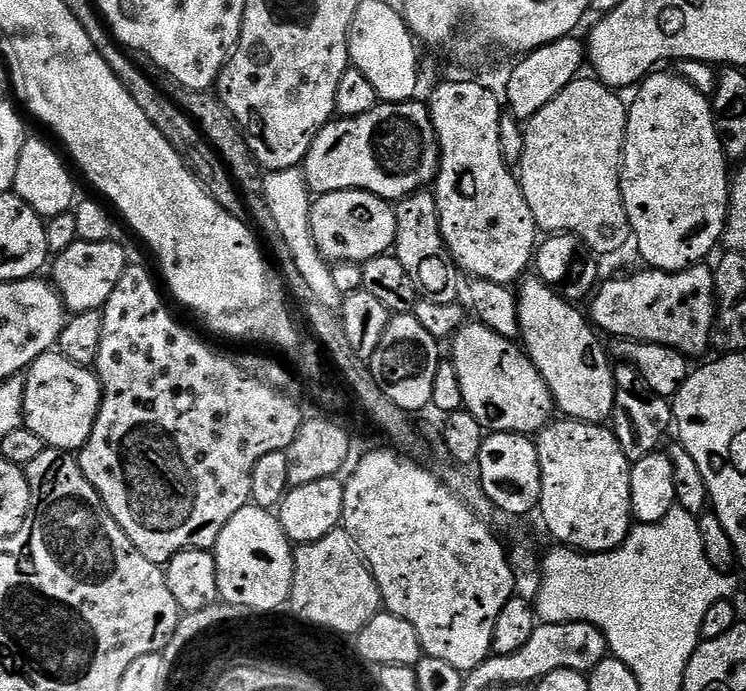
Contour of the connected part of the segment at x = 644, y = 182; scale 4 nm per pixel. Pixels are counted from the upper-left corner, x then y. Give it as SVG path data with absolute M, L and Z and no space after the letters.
M656 70L644 77L642 83L635 89L636 101L631 101L628 109L628 125L624 135L624 158L620 170L620 189L624 195L624 205L628 221L632 227L631 235L634 244L640 247L640 256L645 260L647 267L662 272L680 272L684 268L699 265L724 239L724 229L728 222L728 202L730 199L730 168L728 172L728 156L724 153L724 144L720 141L721 129L718 127L714 104L705 93L700 92L679 74L671 76L668 72Z

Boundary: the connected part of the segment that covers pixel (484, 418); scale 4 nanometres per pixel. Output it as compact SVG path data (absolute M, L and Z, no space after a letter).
M465 323L450 340L450 359L458 374L463 407L489 433L543 432L549 427L552 411L556 412L558 405L527 351L516 340L507 340L485 324L471 323Z

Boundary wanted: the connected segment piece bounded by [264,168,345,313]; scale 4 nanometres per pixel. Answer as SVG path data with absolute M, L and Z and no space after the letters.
M292 168L287 172L269 173L264 179L264 186L268 204L274 214L274 222L278 225L279 233L286 239L286 244L290 246L291 257L294 258L298 272L302 274L305 289L316 297L322 306L327 306L330 310L339 313L345 307L345 293L342 293L335 285L327 259L318 250L317 244L313 242L310 226L313 197L305 180L303 169Z

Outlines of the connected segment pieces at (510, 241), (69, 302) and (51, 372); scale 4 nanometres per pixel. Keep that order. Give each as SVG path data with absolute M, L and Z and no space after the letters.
M440 84L430 99L430 111L440 140L440 170L434 181L434 203L440 213L440 233L444 235L444 243L453 260L467 275L469 272L469 277L515 285L515 280L533 263L538 248L538 229L520 181L513 173L512 176L508 173L508 164L504 161L500 100L480 84Z
M77 238L61 252L55 253L50 264L51 283L64 299L69 313L100 312L108 303L110 294L118 286L122 274L130 267L130 260L124 248L115 239L106 242L90 242Z
M53 350L44 353L33 362L32 367L27 369L25 379L25 410L24 425L38 438L42 438L44 445L50 448L60 448L64 452L75 453L84 447L84 443L90 438L94 430L94 422L100 413L100 397L102 389L100 378L91 367L83 364L70 362L63 352Z

